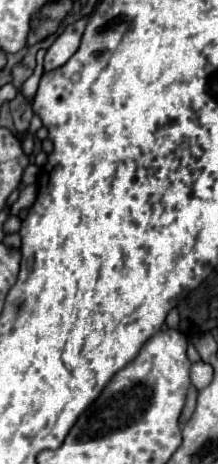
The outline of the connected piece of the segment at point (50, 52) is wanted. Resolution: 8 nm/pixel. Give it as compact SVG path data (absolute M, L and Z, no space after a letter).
M87 19L75 21L75 23L69 25L69 27L63 31L63 35L59 35L57 41L47 49L45 63L43 63L45 73L63 67L63 65L77 53L85 25L87 25Z

